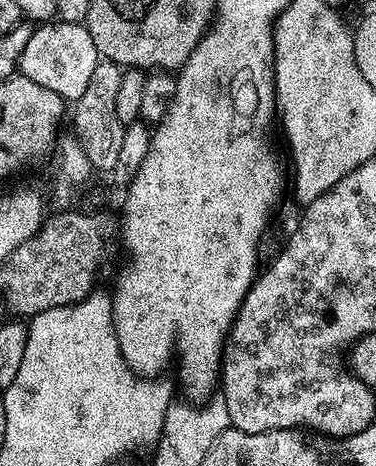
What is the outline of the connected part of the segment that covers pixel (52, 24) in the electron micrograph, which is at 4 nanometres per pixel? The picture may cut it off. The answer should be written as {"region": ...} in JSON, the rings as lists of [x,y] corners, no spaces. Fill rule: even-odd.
{"region":[[[48,20],[36,25],[29,36],[29,44],[25,44],[25,52],[21,52],[18,73],[23,74],[36,84],[42,84],[44,88],[50,88],[57,92],[68,103],[74,104],[81,96],[85,96],[85,88],[89,84],[89,79],[93,76],[93,68],[101,61],[97,52],[97,44],[93,44],[93,36],[89,36],[86,25],[81,22],[61,22],[58,20]]]}

